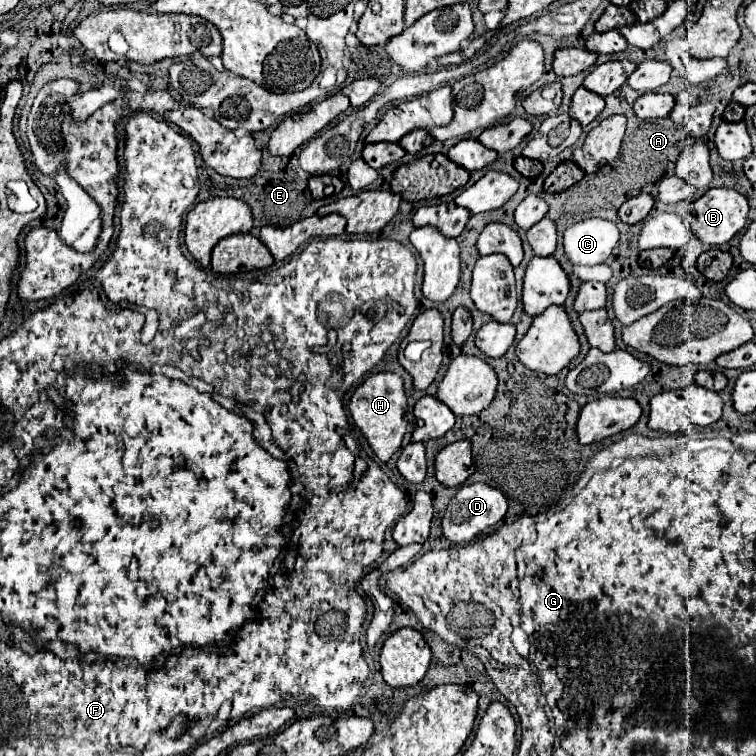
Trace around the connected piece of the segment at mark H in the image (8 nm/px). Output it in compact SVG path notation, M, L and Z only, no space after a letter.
M375 373L367 377L351 395L349 399L349 411L353 423L361 429L363 437L369 441L373 453L379 461L389 461L391 455L399 449L403 435L405 435L405 407L407 397L403 389L403 379L395 373Z

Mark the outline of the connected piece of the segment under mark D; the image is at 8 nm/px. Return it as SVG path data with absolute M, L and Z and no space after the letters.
M473 483L473 485L463 485L459 493L449 501L445 515L443 515L443 535L453 541L453 543L469 543L475 539L479 533L483 533L487 527L495 525L501 521L507 513L507 499L499 489L493 489L485 483Z

